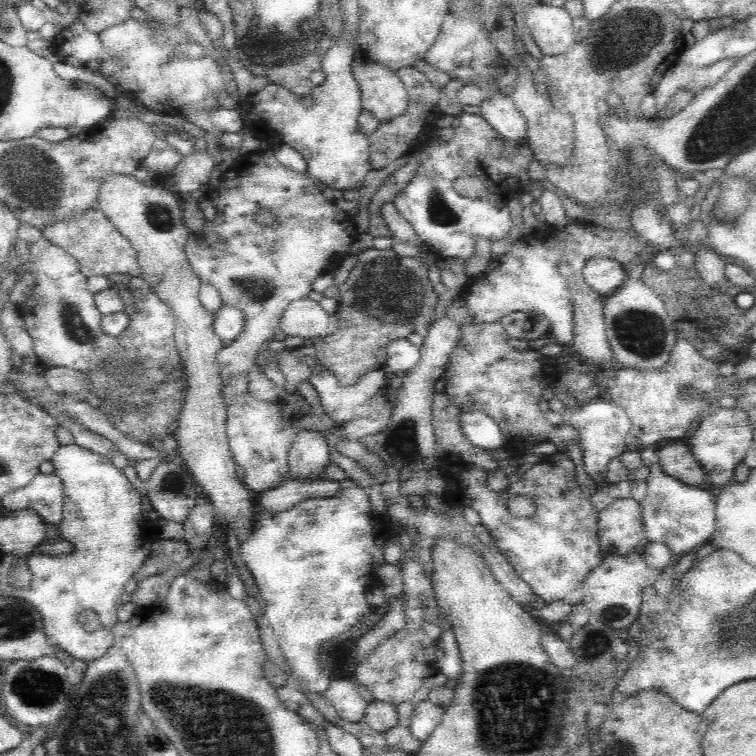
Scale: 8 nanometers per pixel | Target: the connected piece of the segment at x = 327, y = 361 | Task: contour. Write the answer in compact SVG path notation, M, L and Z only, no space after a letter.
M392 248L390 250L364 250L358 254L358 262L352 268L348 280L338 288L342 294L342 308L340 308L340 324L336 332L330 332L324 338L314 338L314 348L316 348L316 360L318 364L324 364L326 370L334 372L340 384L344 388L358 384L358 380L372 370L384 370L386 360L388 360L388 344L394 340L406 338L420 326L430 326L430 314L436 308L438 296L434 292L434 284L430 284L428 278L428 268L430 262L424 258L402 258L398 256Z

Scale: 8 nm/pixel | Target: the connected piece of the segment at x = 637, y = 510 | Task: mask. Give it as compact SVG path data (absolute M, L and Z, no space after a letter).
M620 498L612 504L608 504L606 510L600 510L598 518L598 538L600 538L600 550L602 554L628 554L634 552L636 546L648 544L646 540L646 530L644 530L644 516L642 516L642 504L638 500L630 498Z

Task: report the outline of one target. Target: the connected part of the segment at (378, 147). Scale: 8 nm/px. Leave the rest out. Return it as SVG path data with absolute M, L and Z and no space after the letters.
M410 66L410 68L402 68L396 74L406 84L406 90L408 90L408 110L402 116L398 116L396 120L382 122L380 128L374 134L368 136L368 144L370 144L368 146L368 160L370 160L370 168L372 170L382 170L388 164L392 164L394 160L398 160L398 158L402 158L406 154L414 154L420 148L424 148L428 144L428 138L436 130L436 122L444 116L444 112L438 106L440 88L434 86L420 70Z

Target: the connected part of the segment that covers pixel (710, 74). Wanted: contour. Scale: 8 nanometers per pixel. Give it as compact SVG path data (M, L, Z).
M678 60L678 64L668 68L660 84L656 86L654 100L658 112L662 112L678 92L702 92L714 88L724 78L728 68L734 66L734 62L736 60L720 60L708 68L690 68L682 60Z

